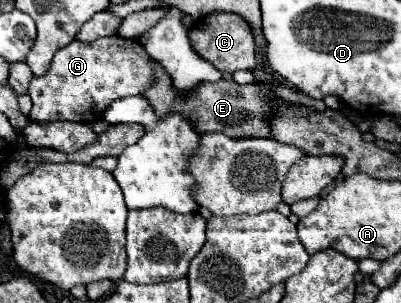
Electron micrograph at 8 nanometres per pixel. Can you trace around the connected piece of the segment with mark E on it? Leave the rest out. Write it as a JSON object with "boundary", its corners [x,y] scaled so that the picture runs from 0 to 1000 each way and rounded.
{"boundary":[[[379,198],[379,218],[384,218],[384,271],[354,304],[354,317],[374,337],[374,350],[389,363],[389,376],[399,389],[419,383],[419,376],[449,376],[459,383],[479,422],[494,436],[494,442],[509,442],[509,436],[554,436],[574,455],[603,455],[603,449],[643,449],[643,455],[658,455],[668,449],[668,416],[663,416],[663,389],[668,389],[668,370],[673,370],[673,317],[688,317],[708,337],[738,337],[738,343],[763,343],[783,363],[813,363],[818,350],[808,343],[808,330],[788,330],[788,323],[773,323],[733,290],[718,290],[718,284],[663,284],[663,277],[613,277],[613,284],[599,284],[589,277],[584,264],[579,271],[564,271],[564,264],[544,264],[544,271],[504,271],[494,277],[484,297],[474,304],[444,304],[429,277],[429,257],[424,244],[409,231],[409,218],[389,198]]]}

